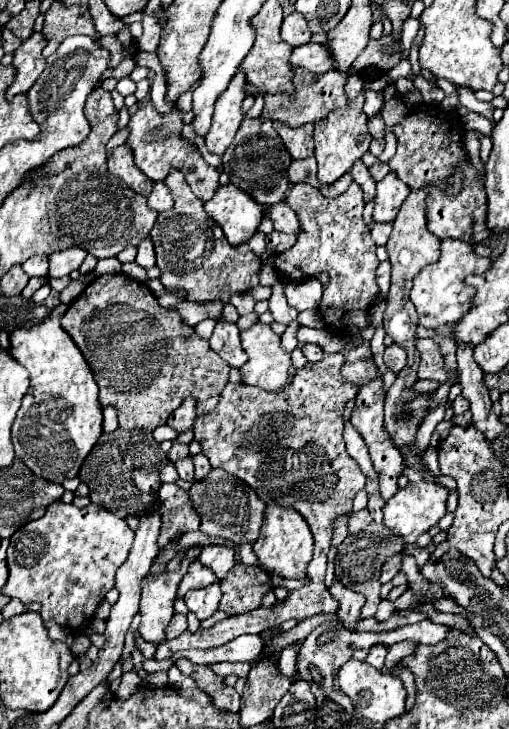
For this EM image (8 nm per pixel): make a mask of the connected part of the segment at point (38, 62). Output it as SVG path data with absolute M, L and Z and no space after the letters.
M32 33L30 39L26 39L16 51L14 51L14 67L16 67L16 79L8 87L6 97L12 101L18 93L26 93L32 83L40 77L40 73L46 67L46 59L42 57L42 49L46 47L46 39L42 33Z

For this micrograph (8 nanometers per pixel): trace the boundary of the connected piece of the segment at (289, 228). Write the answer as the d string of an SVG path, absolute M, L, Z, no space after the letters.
M284 201L274 203L272 207L268 207L268 213L270 213L270 219L274 221L276 231L292 233L292 235L300 233L300 223L296 219L296 213Z

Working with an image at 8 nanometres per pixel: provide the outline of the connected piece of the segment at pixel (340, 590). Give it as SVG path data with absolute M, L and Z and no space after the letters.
M334 581L332 587L330 587L330 593L334 595L334 599L340 603L340 609L338 609L338 619L342 621L342 625L350 631L356 629L356 625L362 621L360 617L360 609L364 605L364 595L362 593L356 593L348 587L344 587L342 583Z

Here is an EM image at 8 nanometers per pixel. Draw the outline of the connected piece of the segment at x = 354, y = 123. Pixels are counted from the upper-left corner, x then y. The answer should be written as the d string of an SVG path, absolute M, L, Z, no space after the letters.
M350 103L346 107L340 107L336 111L328 113L328 119L316 121L314 129L314 143L316 143L316 161L318 161L318 181L320 185L332 185L338 181L354 161L358 161L370 147L372 135L368 133L368 117L362 111L362 103Z

